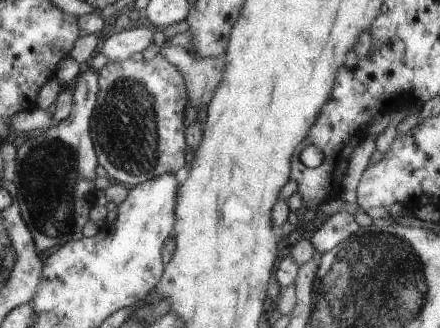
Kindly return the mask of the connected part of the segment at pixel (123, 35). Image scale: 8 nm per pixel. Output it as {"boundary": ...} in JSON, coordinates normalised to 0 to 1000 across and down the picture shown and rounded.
{"boundary":[[[305,82],[277,88],[236,122],[227,162],[243,177],[243,186],[289,183],[300,162],[320,159],[345,128],[350,82]]]}

